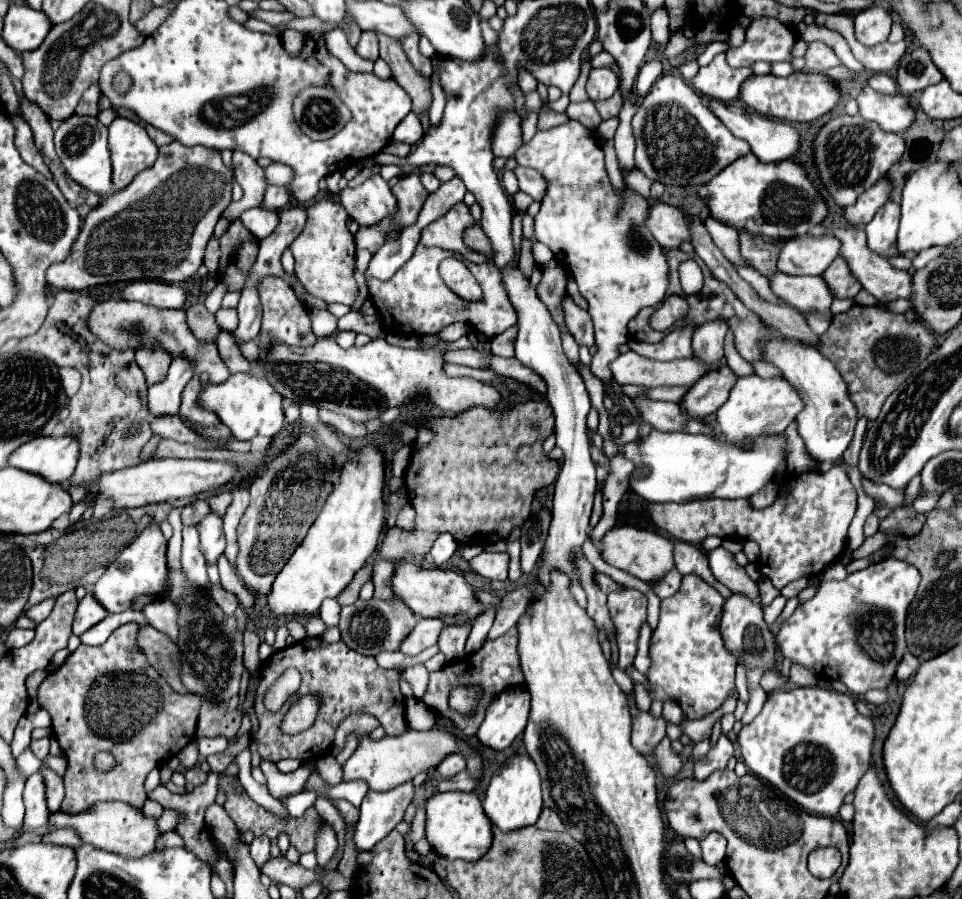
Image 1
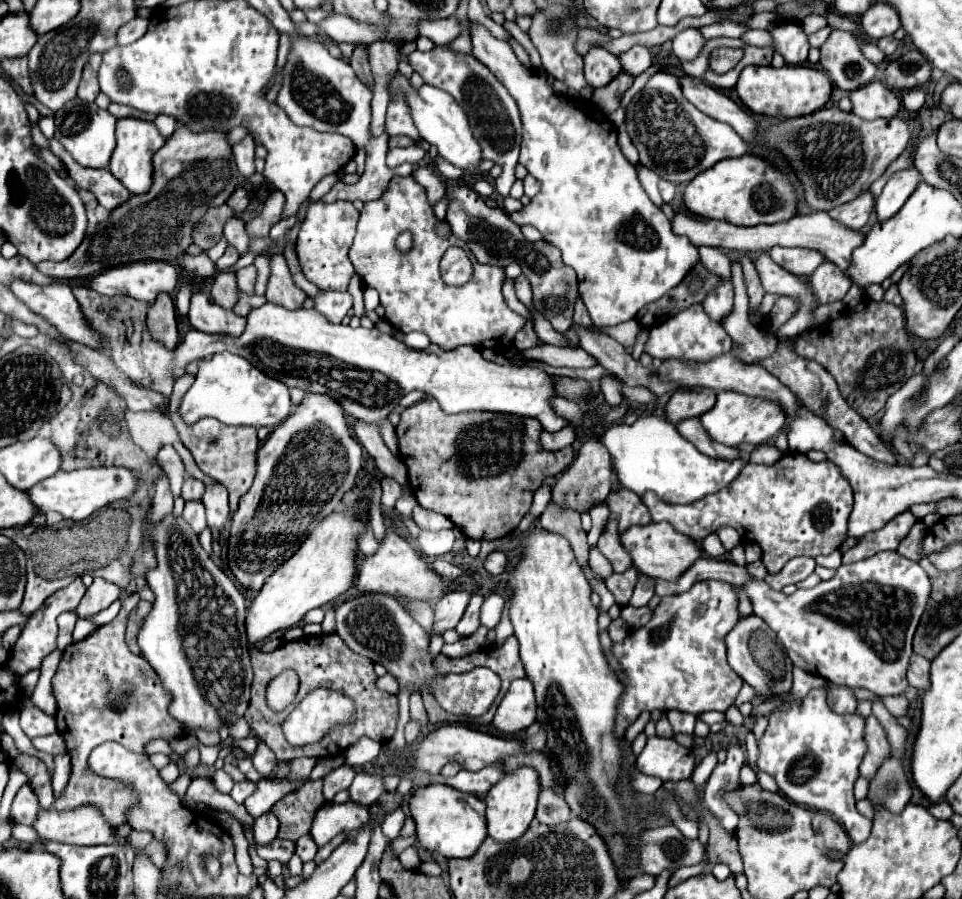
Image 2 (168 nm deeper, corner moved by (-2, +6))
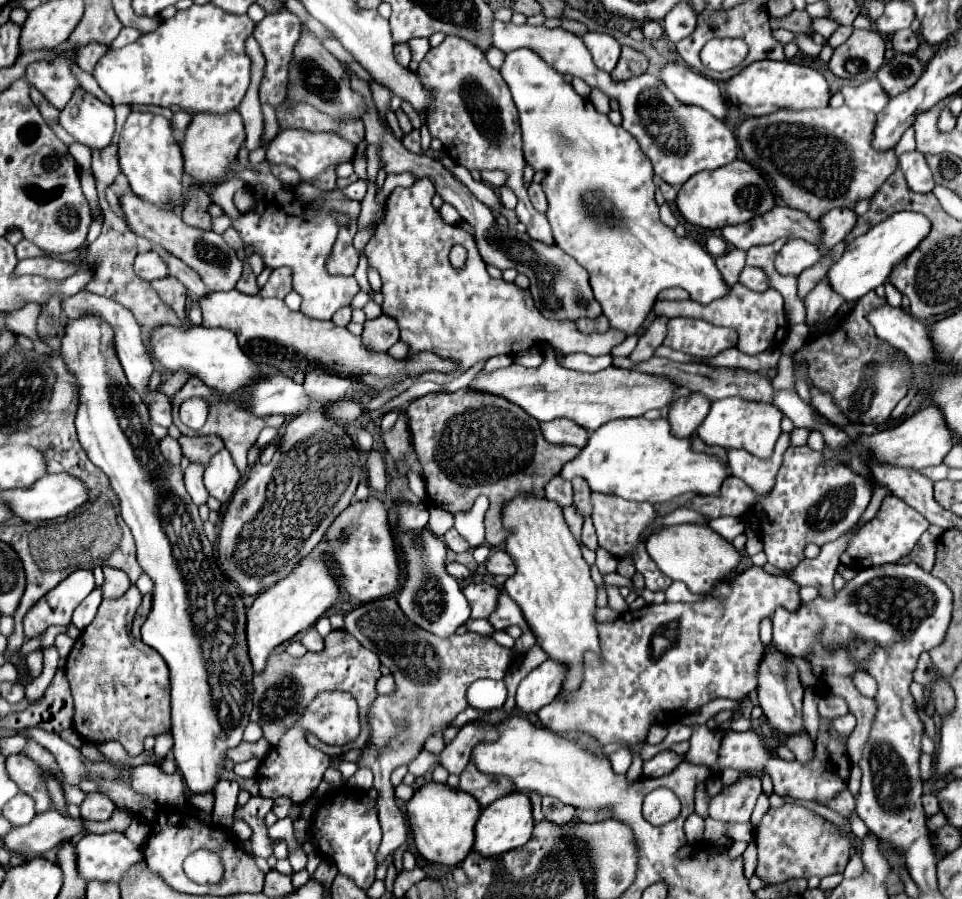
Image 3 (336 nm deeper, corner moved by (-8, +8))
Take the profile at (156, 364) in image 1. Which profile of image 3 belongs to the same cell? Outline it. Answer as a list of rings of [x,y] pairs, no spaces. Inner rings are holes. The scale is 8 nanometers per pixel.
[[[167,276],[163,280],[153,280],[151,286],[161,296],[161,300],[165,304],[169,304],[169,308],[173,308],[177,312],[177,316],[183,320],[185,318],[187,288],[177,278],[173,278],[173,276]]]

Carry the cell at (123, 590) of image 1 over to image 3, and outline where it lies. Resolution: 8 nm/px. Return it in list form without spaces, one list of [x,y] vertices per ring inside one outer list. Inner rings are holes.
[[[165,436],[161,442],[161,454],[165,456],[165,460],[169,460],[169,464],[181,464],[181,458],[183,458],[183,452],[179,448],[179,442],[173,440],[171,436]]]

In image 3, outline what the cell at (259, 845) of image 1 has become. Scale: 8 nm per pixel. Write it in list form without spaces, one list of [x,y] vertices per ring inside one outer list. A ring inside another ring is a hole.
[[[279,798],[279,800],[275,800],[273,814],[275,814],[277,818],[287,818],[287,816],[291,814],[291,810],[293,810],[293,804],[291,804],[289,798]]]

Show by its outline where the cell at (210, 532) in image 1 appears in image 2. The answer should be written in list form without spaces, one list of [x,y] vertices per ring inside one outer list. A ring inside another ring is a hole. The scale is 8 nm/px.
[[[219,482],[205,488],[201,498],[207,510],[207,526],[211,530],[221,530],[229,520],[229,502],[227,502],[227,488]]]

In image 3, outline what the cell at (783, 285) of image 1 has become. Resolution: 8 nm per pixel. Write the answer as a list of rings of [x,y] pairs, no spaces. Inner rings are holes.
[[[745,266],[745,270],[739,276],[739,282],[745,284],[747,288],[755,290],[755,292],[765,292],[769,290],[769,278],[761,268],[749,268]]]

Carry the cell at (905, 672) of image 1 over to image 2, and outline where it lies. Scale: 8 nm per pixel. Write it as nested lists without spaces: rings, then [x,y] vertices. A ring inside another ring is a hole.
[[[913,654],[911,662],[909,662],[909,670],[907,670],[907,680],[909,686],[913,686],[915,690],[929,690],[929,672],[931,672],[931,662],[927,662],[927,658]]]

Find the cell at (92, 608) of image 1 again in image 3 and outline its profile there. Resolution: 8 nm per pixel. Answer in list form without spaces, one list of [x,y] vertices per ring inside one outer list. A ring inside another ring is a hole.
[[[103,566],[103,574],[105,574],[105,582],[101,586],[103,600],[113,600],[113,598],[117,600],[117,598],[121,598],[129,590],[131,582],[129,582],[125,572],[115,570],[111,566]]]

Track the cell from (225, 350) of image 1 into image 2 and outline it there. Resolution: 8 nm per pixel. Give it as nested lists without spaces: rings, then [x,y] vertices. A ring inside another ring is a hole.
[[[195,292],[191,296],[189,322],[197,330],[209,330],[209,334],[241,334],[245,318],[237,316],[233,310],[225,310],[211,302],[205,292]]]

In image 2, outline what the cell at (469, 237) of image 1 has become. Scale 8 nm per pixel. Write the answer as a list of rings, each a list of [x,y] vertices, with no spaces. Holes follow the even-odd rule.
[[[449,186],[447,188],[447,222],[451,230],[467,244],[467,248],[475,254],[479,264],[489,264],[489,266],[507,266],[511,262],[519,262],[521,272],[527,276],[531,282],[533,290],[533,306],[535,310],[549,320],[549,324],[557,332],[565,332],[573,324],[573,306],[579,296],[577,292],[577,276],[575,270],[563,264],[561,260],[561,250],[551,246],[545,240],[539,242],[527,242],[525,236],[521,234],[519,226],[511,222],[507,212],[501,208],[489,208],[483,198],[467,188],[467,186]]]

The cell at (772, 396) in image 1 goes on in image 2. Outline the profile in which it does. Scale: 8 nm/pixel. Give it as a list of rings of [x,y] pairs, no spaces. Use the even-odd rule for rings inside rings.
[[[719,392],[715,406],[705,412],[699,422],[709,432],[709,436],[715,442],[721,442],[725,446],[739,446],[739,444],[763,444],[769,438],[773,438],[785,422],[785,410],[767,398],[751,398],[739,392]]]

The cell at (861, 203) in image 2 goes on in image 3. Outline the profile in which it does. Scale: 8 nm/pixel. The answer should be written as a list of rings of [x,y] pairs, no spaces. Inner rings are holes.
[[[833,208],[825,216],[821,216],[819,222],[823,226],[823,238],[825,238],[823,244],[827,250],[831,250],[853,230],[853,224],[857,222],[857,214],[849,208]]]

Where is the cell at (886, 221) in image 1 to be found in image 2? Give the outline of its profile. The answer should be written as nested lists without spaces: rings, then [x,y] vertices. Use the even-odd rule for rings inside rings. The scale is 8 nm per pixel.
[[[917,168],[895,172],[887,180],[881,196],[875,202],[879,222],[883,222],[883,220],[891,218],[895,212],[899,212],[901,206],[907,202],[907,198],[913,194],[913,190],[919,186],[919,182],[921,182],[921,174]]]

